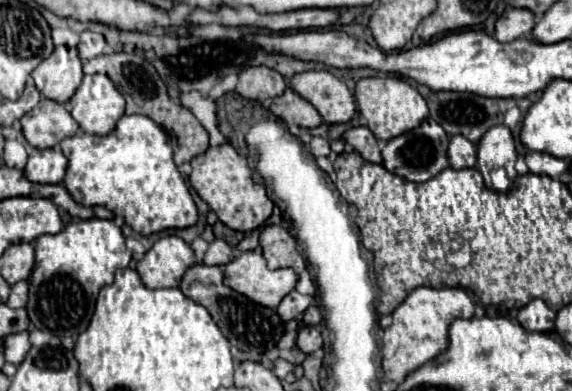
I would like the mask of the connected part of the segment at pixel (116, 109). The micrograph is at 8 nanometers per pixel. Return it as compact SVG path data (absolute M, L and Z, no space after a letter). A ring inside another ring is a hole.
M86 74L70 98L68 110L84 132L104 136L124 114L124 98L106 74Z

